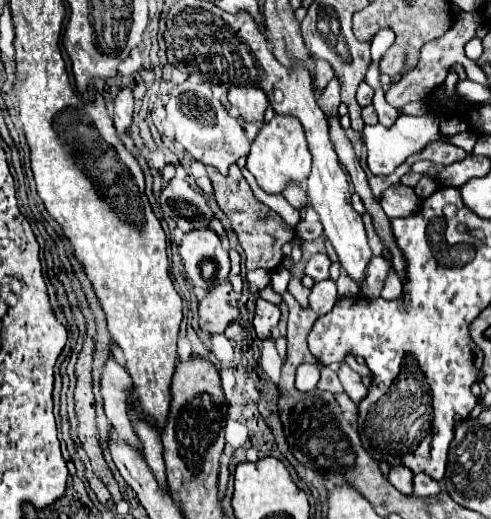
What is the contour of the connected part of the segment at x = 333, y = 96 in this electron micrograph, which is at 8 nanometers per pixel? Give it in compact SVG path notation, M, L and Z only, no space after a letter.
M332 79L330 85L324 89L322 99L318 99L318 105L322 107L322 111L328 111L328 115L338 111L338 105L340 105L340 85L338 85L336 79Z

